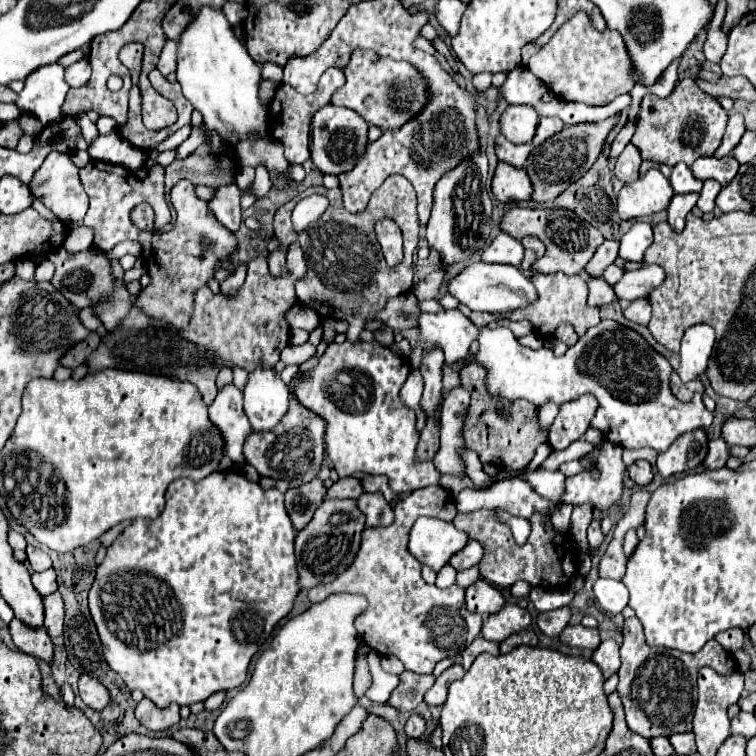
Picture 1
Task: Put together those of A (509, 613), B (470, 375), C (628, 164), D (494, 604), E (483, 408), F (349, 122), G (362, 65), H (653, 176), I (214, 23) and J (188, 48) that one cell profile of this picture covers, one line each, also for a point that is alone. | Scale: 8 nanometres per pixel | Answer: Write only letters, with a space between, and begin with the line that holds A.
A
B E
C
D
F
G
H
I J

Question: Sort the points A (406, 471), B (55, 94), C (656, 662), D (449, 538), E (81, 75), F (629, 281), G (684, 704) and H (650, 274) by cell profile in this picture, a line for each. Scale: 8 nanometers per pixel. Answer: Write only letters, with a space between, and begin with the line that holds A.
A
B
C G
D
E
F H

